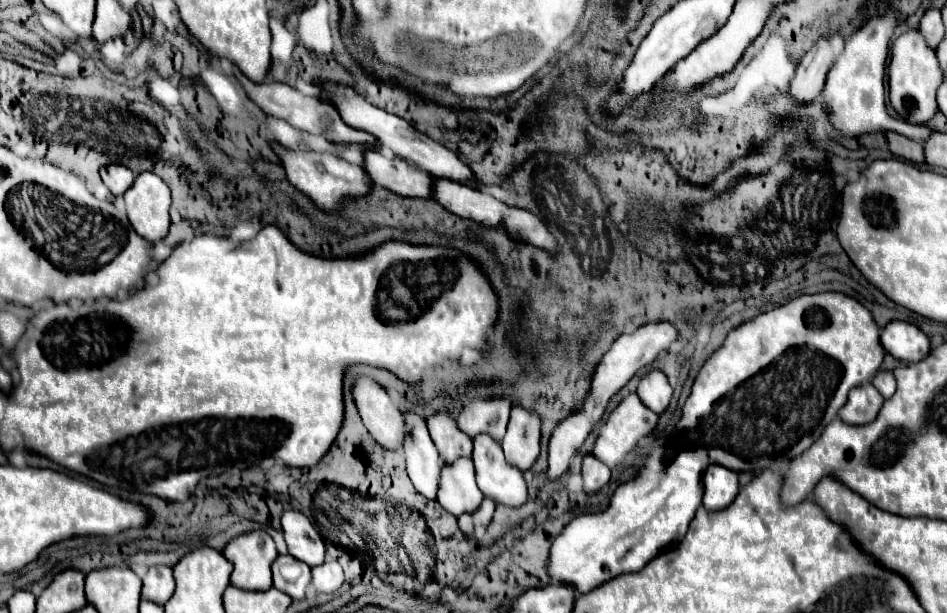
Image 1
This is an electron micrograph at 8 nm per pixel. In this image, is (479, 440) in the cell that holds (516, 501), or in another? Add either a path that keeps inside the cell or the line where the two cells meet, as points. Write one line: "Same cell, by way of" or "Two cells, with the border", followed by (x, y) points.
Same cell, by way of (487, 479)

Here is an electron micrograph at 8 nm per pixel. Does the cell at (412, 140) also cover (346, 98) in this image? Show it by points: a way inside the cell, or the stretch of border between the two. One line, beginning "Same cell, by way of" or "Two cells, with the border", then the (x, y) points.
Same cell, by way of (378, 127)

